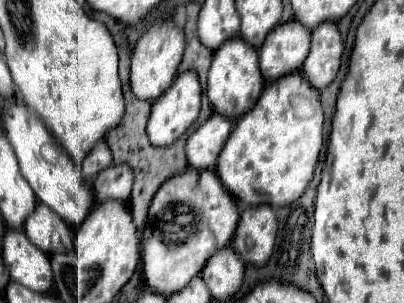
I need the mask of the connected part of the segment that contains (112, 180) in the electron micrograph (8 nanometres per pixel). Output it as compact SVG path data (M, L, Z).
M110 166L104 172L98 174L94 180L94 194L98 202L106 200L118 200L118 202L128 202L130 190L132 190L132 170L130 166Z

